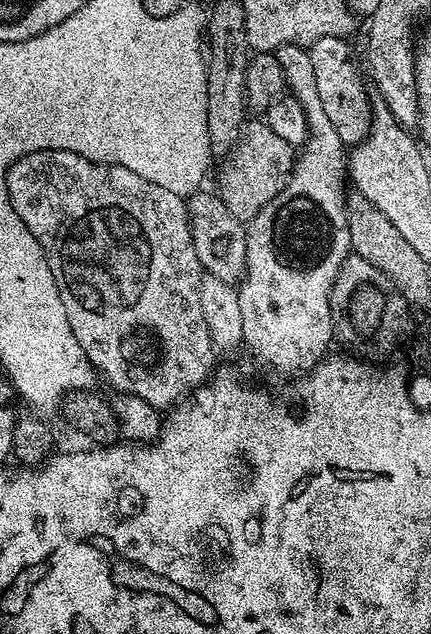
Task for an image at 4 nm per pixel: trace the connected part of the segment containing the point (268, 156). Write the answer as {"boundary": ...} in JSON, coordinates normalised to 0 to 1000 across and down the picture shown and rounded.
{"boundary":[[[617,191],[575,192],[568,216],[557,218],[543,238],[515,252],[517,265],[508,270],[503,306],[522,317],[522,330],[531,330],[531,336],[566,355],[580,352],[615,323],[624,323],[624,317],[633,317],[633,311],[643,311],[666,278],[684,265],[687,249],[687,233],[675,232],[671,222],[643,216]]]}

